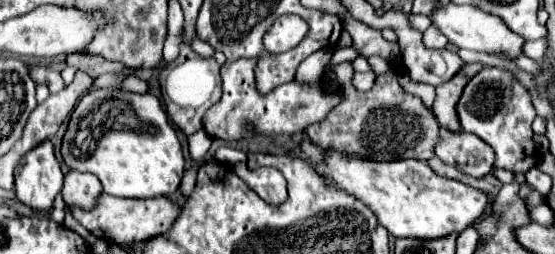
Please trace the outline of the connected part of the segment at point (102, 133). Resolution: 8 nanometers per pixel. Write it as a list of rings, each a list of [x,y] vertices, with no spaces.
[[[94,89],[78,101],[62,139],[62,159],[72,169],[94,173],[100,179],[104,193],[114,197],[170,197],[170,193],[176,193],[184,173],[182,147],[160,101],[152,93],[138,95],[120,89]]]

